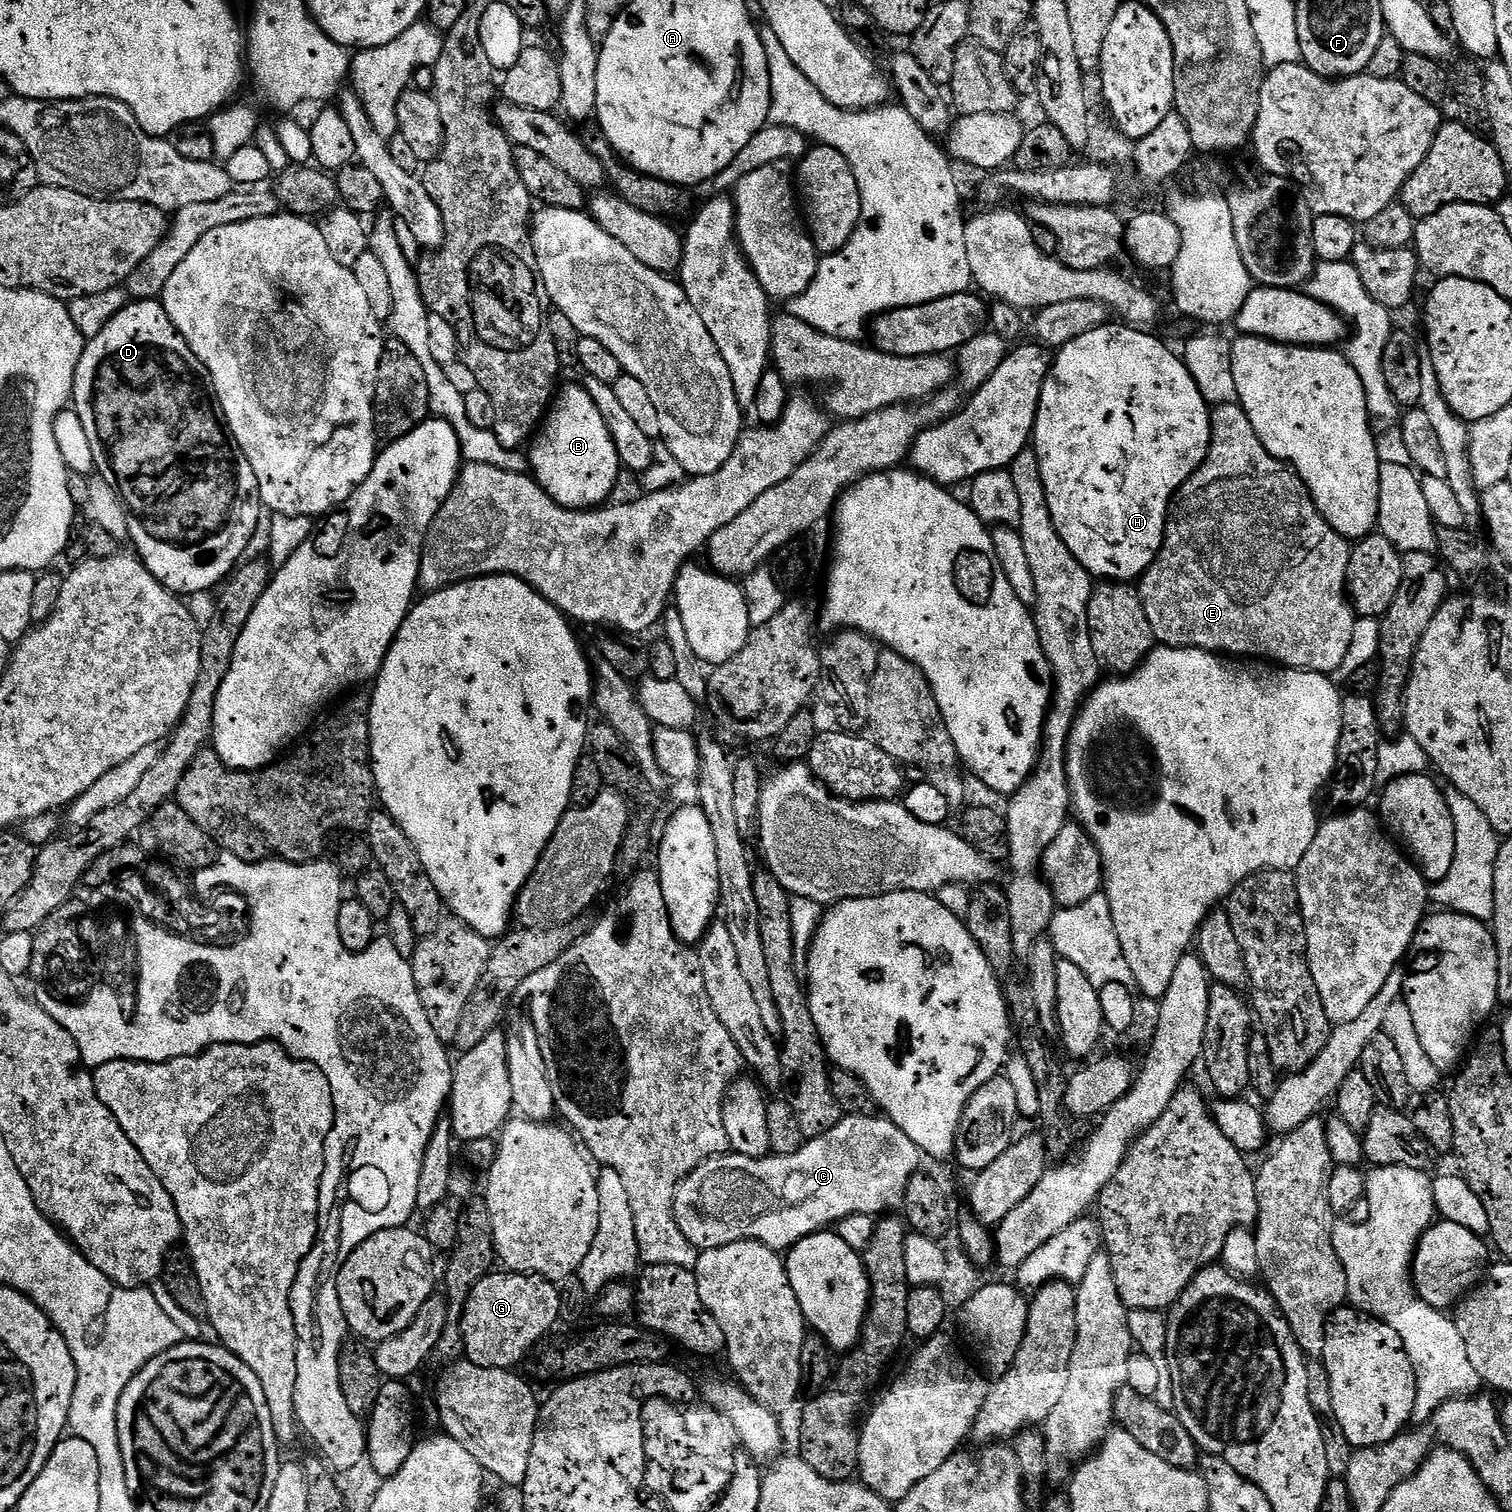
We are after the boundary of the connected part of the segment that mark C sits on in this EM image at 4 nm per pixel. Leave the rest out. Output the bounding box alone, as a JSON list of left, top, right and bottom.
[672,1114,921,1250]

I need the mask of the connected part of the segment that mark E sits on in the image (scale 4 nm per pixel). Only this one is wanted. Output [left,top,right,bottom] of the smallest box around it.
[1138,403,1358,674]

